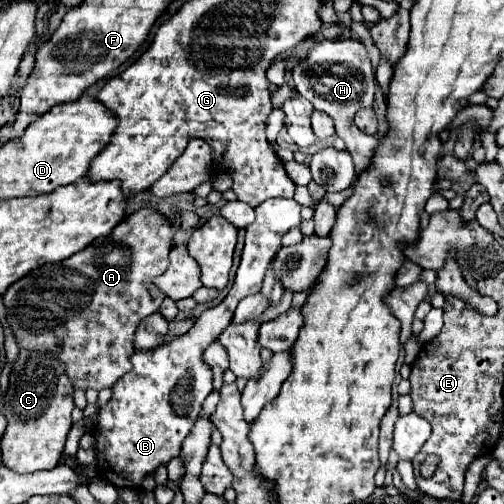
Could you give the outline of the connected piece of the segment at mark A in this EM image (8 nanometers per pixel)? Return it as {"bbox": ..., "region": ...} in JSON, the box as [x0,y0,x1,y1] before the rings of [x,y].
{"bbox":[6,209,174,390],"region":[[[138,209],[114,227],[108,237],[94,241],[84,251],[74,253],[66,261],[46,263],[6,289],[6,319],[12,325],[16,341],[24,349],[54,351],[58,359],[66,363],[66,375],[72,384],[82,389],[102,390],[111,388],[120,377],[124,377],[132,363],[128,361],[134,353],[134,331],[140,319],[158,311],[164,295],[154,287],[152,279],[166,271],[172,249],[174,225],[154,209]]]}

